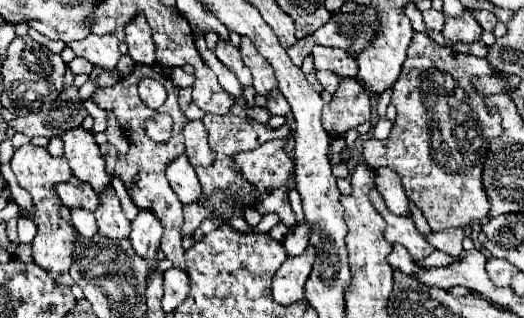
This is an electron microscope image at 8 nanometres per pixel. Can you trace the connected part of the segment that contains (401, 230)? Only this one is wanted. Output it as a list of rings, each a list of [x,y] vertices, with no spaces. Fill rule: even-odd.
[[[372,190],[372,202],[376,208],[380,208],[380,214],[386,220],[386,240],[390,244],[402,244],[408,248],[408,252],[412,254],[412,258],[416,260],[424,260],[426,258],[426,240],[424,236],[416,230],[414,220],[410,216],[394,216],[392,212],[386,210],[384,200],[380,198],[380,194],[376,190]]]

